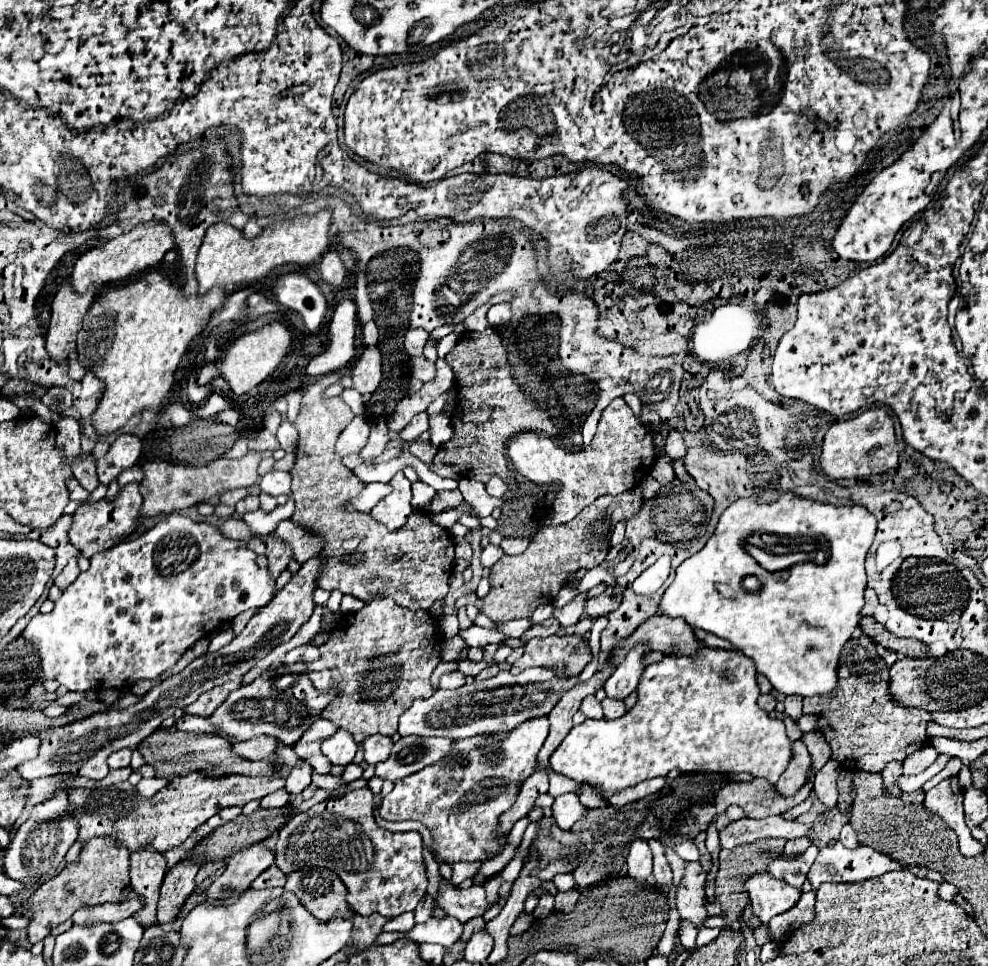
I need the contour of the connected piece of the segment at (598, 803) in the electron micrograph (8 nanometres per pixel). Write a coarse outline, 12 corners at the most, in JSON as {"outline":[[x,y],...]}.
{"outline":[[589,785],[579,795],[587,809],[607,807],[601,797],[597,797]]}

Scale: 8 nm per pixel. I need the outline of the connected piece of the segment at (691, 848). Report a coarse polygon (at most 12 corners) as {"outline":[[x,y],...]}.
{"outline":[[691,841],[669,843],[685,861],[701,861],[697,845]]}

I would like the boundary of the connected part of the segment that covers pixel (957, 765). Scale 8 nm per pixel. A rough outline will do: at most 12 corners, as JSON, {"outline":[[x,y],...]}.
{"outline":[[955,757],[947,767],[923,785],[929,791],[939,781],[955,777],[961,769],[961,761]]}

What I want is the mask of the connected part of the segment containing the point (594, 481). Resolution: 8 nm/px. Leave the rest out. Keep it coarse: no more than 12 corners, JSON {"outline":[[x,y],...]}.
{"outline":[[619,397],[593,441],[563,451],[537,431],[507,443],[517,473],[559,481],[545,525],[641,483],[653,433]]}

